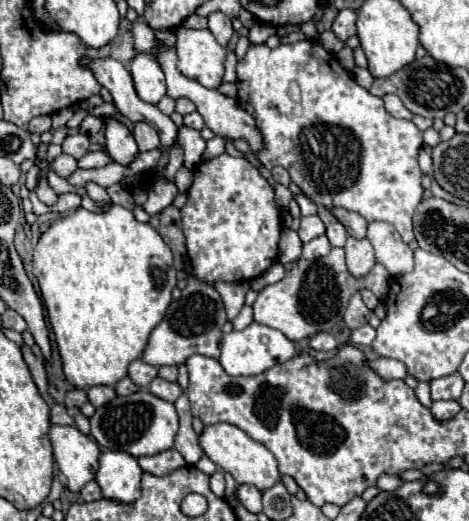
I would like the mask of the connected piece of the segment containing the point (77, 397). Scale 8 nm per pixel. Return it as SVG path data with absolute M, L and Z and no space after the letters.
M74 388L74 390L66 392L64 402L66 402L66 406L68 406L68 408L70 408L70 406L78 406L78 408L80 408L82 404L86 404L86 402L88 402L86 390L78 390L78 388Z

